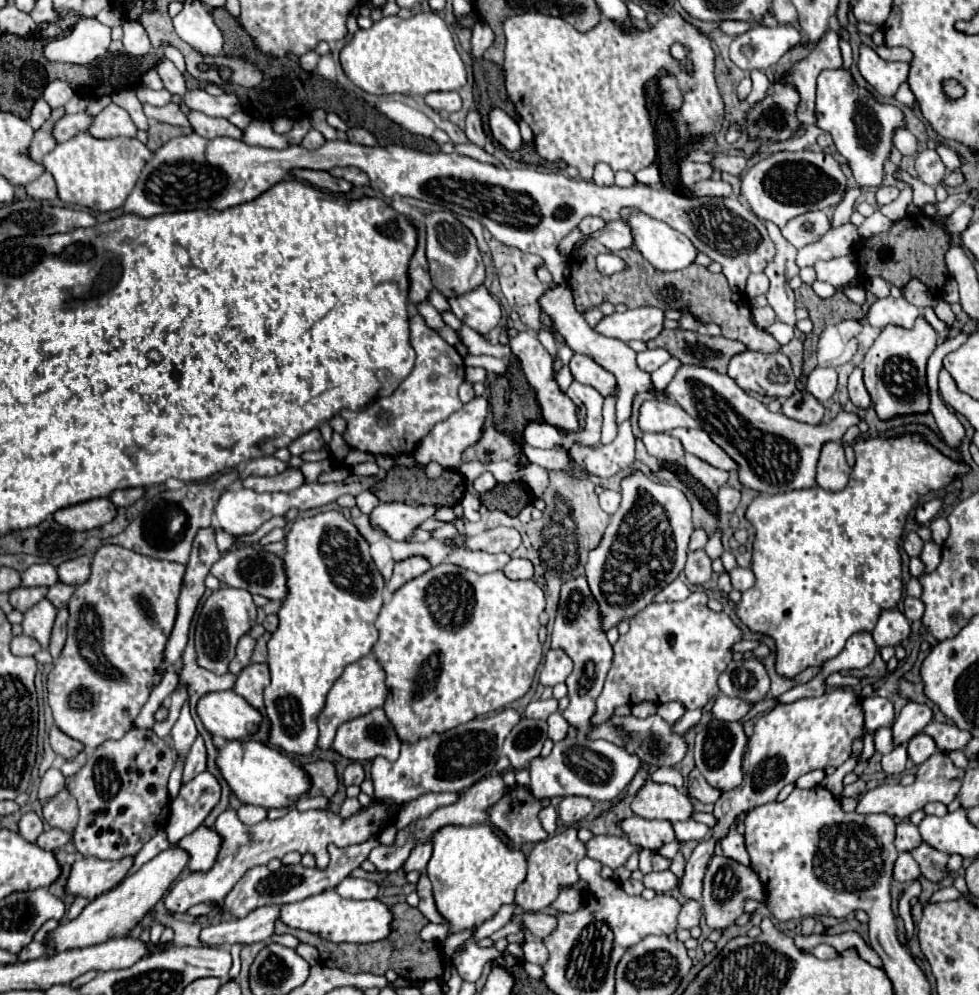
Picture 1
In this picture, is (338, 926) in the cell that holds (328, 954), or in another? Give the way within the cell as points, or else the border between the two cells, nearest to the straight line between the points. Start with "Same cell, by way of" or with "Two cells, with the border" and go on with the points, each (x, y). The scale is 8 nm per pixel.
Two cells, with the border (296, 929), (302, 929), (311, 933), (315, 933), (316, 936), (321, 936), (324, 940), (332, 941), (333, 943), (367, 944), (375, 943), (375, 941)

